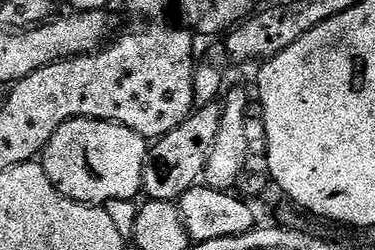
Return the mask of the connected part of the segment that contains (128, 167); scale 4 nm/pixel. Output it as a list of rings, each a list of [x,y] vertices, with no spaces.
[[[78,117],[65,122],[43,148],[41,164],[60,195],[85,205],[106,206],[107,201],[131,201],[143,193],[143,168],[149,148],[148,138],[137,135],[118,121],[94,121]]]

